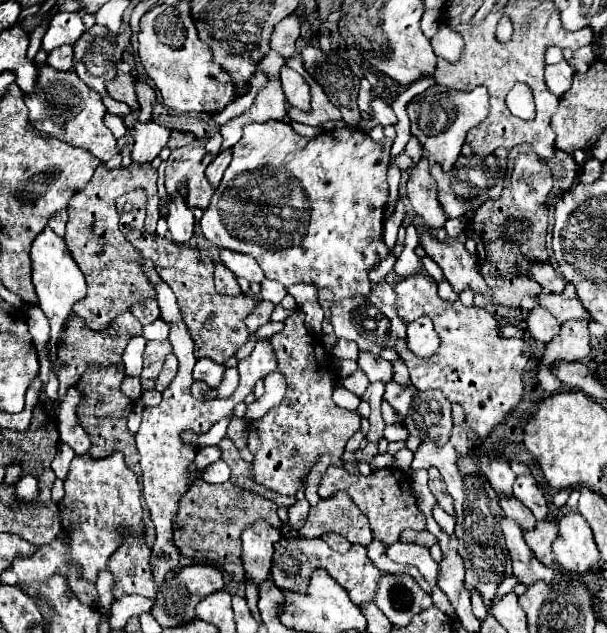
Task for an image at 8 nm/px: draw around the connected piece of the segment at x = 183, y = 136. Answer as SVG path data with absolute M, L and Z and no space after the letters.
M172 130L172 136L170 136L170 140L168 140L168 148L170 148L170 150L176 150L176 148L180 148L180 146L184 146L184 144L190 144L192 140L196 140L196 136L194 136L192 132Z

